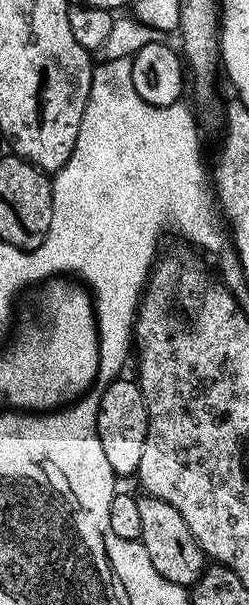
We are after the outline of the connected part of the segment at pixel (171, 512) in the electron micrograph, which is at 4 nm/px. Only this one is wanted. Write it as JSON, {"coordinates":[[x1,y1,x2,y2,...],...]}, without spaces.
{"coordinates":[[139,497,137,503,139,514,141,515,141,535,139,541,145,547,145,555,149,555,149,563,153,563,153,568,157,575,161,575,169,583,190,587,195,584,195,580,203,574,205,568,205,554,202,547,195,541,193,531,189,531,189,523,181,519,181,511,165,499]]}

